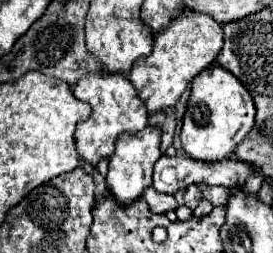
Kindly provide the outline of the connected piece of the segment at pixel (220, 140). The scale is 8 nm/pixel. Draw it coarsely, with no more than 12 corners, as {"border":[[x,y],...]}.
{"border":[[224,67],[192,79],[180,133],[198,161],[224,161],[254,103]]}

